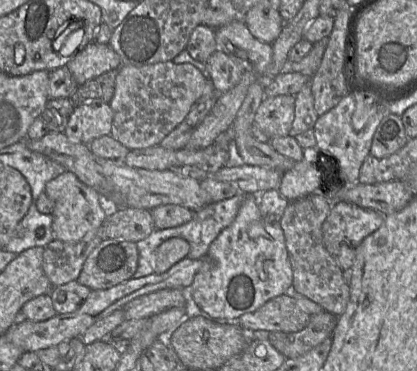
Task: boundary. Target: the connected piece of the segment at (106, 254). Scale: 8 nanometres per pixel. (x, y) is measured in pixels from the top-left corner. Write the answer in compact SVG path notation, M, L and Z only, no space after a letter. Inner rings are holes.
M103 239L84 262L77 282L90 290L105 290L133 278L139 260L137 243Z

